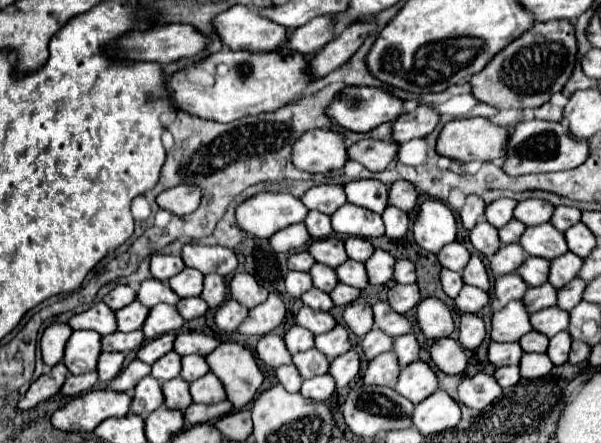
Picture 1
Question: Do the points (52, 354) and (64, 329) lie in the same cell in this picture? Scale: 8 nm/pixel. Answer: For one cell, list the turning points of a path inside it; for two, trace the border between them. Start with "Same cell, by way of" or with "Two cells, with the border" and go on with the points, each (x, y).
Same cell, by way of (57, 342)

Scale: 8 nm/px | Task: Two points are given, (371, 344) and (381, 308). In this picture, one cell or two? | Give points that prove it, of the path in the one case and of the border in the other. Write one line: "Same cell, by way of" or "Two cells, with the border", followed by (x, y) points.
Two cells, with the border (374, 326), (376, 326), (378, 329), (381, 329), (381, 332), (384, 332), (386, 333), (386, 335), (389, 335), (393, 338)

